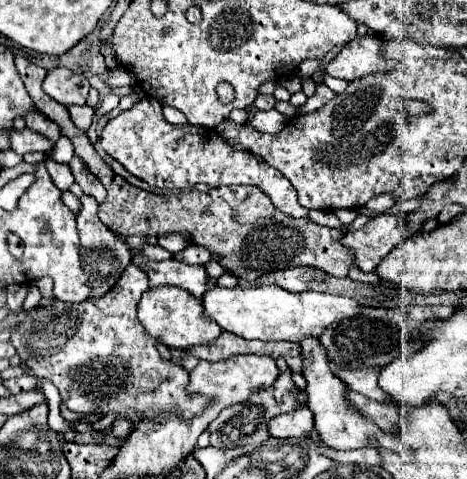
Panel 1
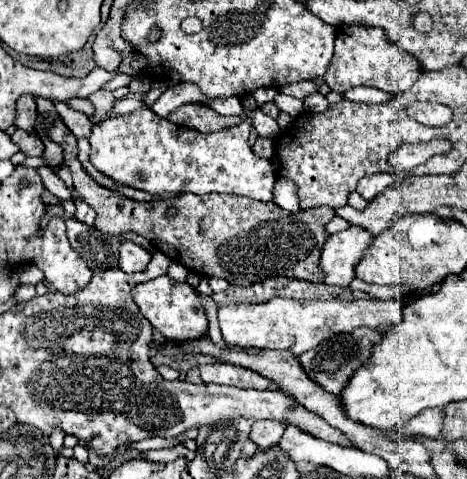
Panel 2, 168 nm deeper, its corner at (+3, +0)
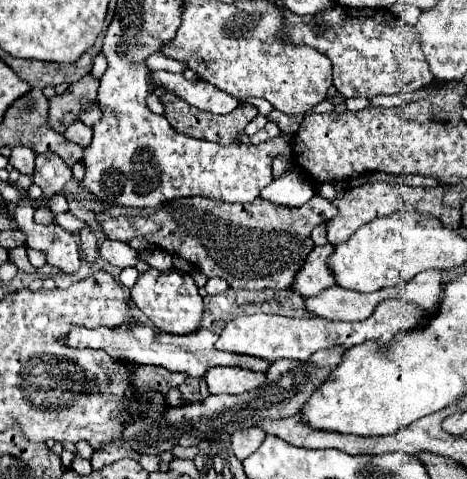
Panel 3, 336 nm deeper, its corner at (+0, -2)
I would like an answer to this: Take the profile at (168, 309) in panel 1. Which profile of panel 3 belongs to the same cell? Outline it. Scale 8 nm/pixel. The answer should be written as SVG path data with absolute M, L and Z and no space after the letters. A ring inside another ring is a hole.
M147 269L137 277L137 283L131 289L131 301L153 321L157 329L163 333L187 335L199 329L203 317L203 299L197 293L197 285L189 273L177 271L159 271Z

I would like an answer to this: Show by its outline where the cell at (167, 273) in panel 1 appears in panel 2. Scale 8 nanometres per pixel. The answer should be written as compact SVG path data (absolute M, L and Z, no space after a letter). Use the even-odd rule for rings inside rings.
M131 240L122 241L120 245L119 268L125 273L144 271L152 259L152 253L144 250Z

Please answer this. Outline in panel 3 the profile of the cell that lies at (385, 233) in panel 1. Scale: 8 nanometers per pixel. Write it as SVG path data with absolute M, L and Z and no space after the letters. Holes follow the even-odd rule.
M329 243L323 247L313 247L291 283L293 293L313 297L319 291L335 285L335 279L331 279L331 271L327 271L327 255L331 255L331 247L333 245Z

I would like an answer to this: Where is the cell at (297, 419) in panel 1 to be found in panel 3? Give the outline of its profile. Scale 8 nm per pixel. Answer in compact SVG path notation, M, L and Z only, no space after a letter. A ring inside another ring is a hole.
M241 429L241 431L233 431L231 433L231 449L233 455L243 461L245 457L249 457L251 453L257 451L257 447L263 443L265 439L265 431L263 429Z

